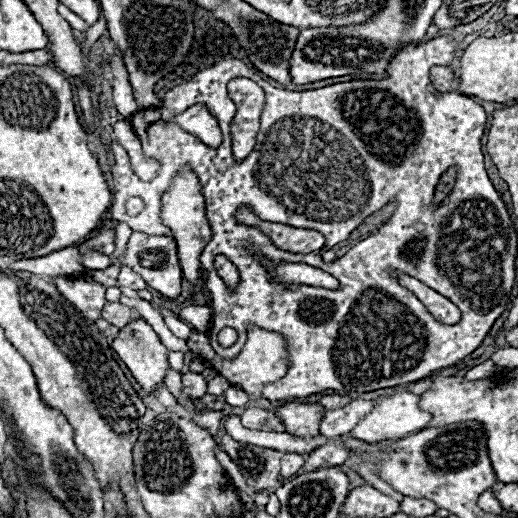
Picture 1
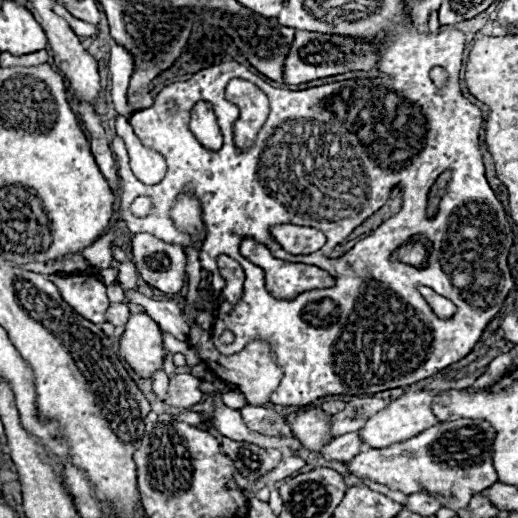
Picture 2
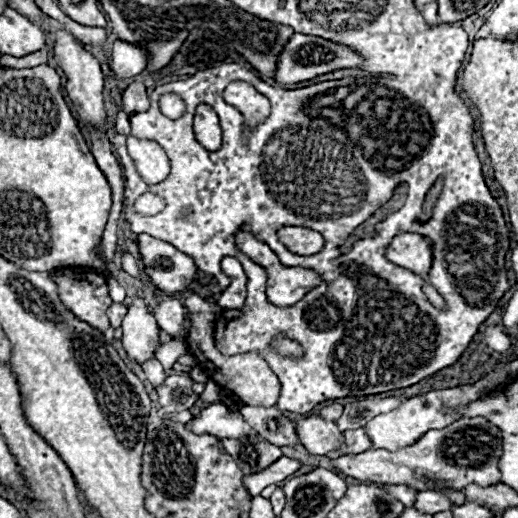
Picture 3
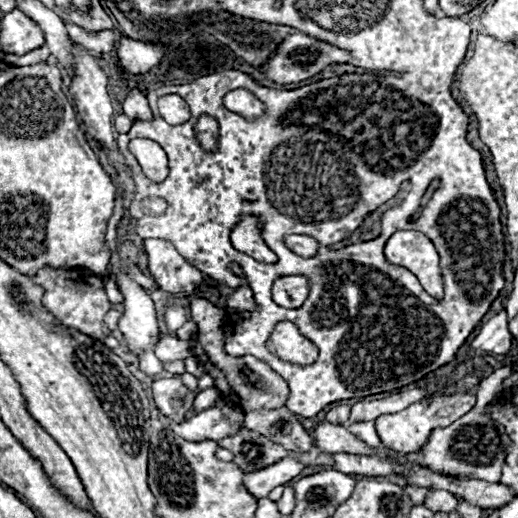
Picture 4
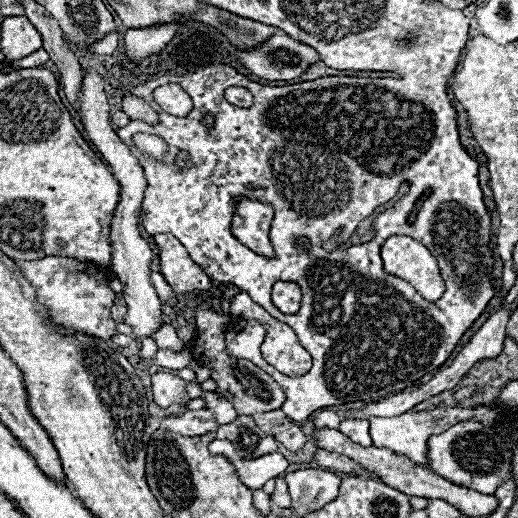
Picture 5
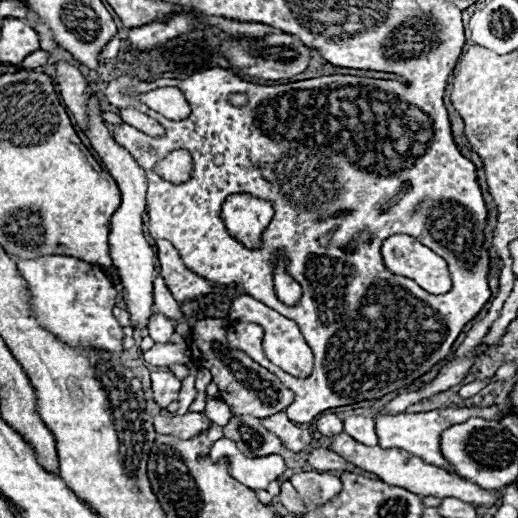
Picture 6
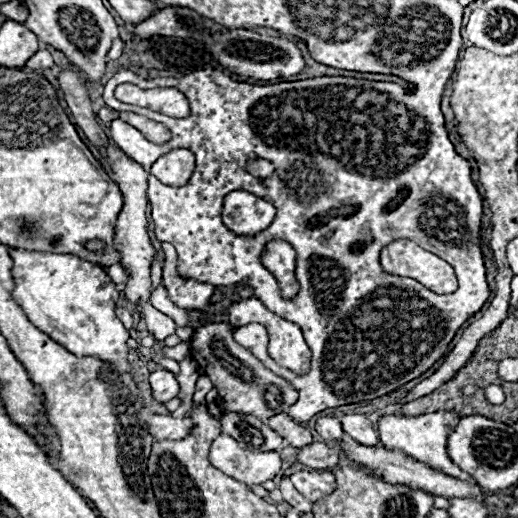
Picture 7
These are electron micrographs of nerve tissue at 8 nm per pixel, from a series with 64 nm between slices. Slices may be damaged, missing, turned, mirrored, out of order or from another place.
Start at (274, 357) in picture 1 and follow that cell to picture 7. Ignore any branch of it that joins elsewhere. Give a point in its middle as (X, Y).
(266, 395)

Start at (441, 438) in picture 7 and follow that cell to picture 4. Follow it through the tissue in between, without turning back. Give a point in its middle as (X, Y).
(410, 431)

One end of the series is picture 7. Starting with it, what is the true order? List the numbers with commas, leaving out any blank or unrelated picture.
7, 6, 5, 4, 3, 2, 1

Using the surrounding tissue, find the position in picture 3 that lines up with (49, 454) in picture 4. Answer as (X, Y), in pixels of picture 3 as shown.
(39, 455)

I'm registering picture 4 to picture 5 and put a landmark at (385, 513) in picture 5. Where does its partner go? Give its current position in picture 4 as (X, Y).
(394, 510)

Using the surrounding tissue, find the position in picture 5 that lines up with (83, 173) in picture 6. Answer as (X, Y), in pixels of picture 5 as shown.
(84, 172)

